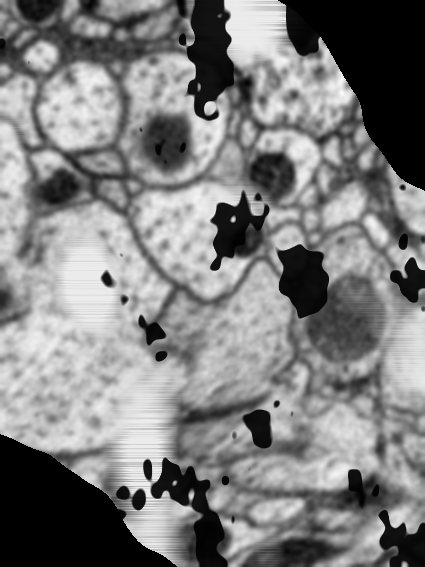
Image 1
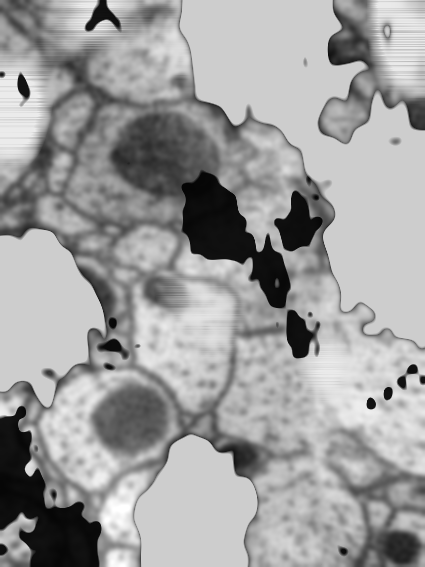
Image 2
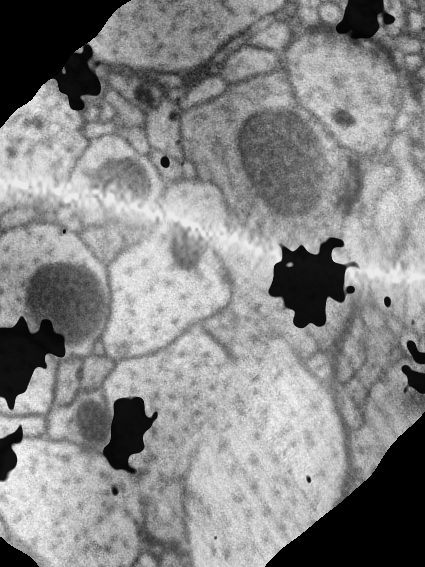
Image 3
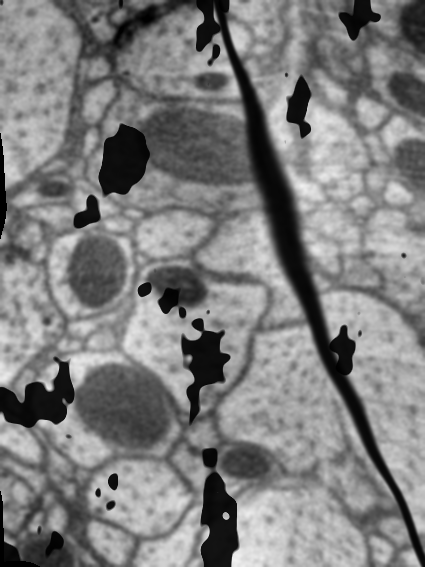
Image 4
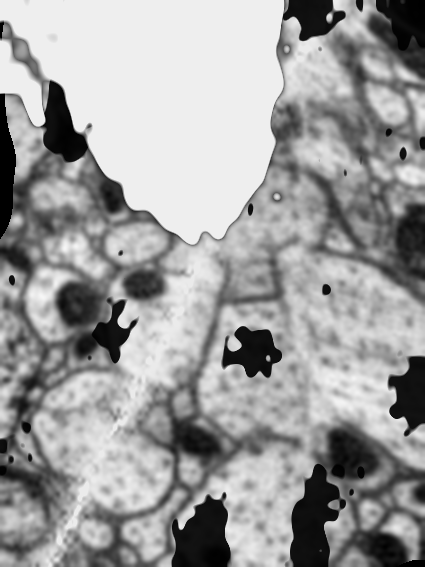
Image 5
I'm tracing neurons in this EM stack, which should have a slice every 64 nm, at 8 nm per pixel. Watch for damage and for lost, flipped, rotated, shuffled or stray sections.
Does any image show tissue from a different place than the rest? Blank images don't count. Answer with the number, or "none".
none

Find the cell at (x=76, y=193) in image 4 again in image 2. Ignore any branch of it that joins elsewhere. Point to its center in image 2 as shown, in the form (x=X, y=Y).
(x=53, y=211)

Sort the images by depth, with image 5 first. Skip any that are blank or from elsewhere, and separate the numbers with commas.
5, 1, 2, 3, 4

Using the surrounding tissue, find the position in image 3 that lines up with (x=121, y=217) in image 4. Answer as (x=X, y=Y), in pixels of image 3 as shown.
(x=175, y=164)

